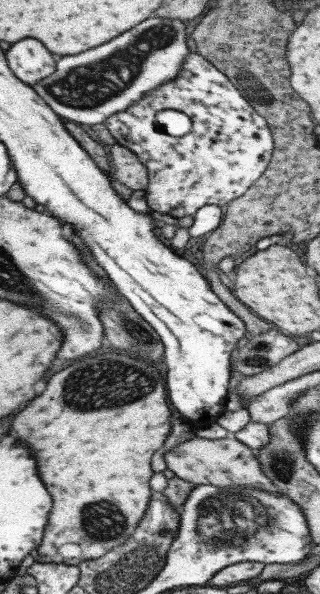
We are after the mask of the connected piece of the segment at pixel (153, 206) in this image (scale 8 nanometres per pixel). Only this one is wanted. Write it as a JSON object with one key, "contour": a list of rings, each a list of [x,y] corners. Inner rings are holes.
{"contour":[[[197,52],[188,53],[181,62],[179,71],[171,81],[166,81],[145,92],[137,101],[123,111],[110,115],[102,123],[115,139],[135,154],[147,172],[145,201],[149,212],[165,214],[172,218],[193,216],[203,205],[221,207],[243,194],[265,172],[271,162],[274,142],[267,122],[250,106],[250,102],[214,65]],[[174,109],[189,117],[190,130],[181,137],[167,135],[155,121],[155,113]]]}

